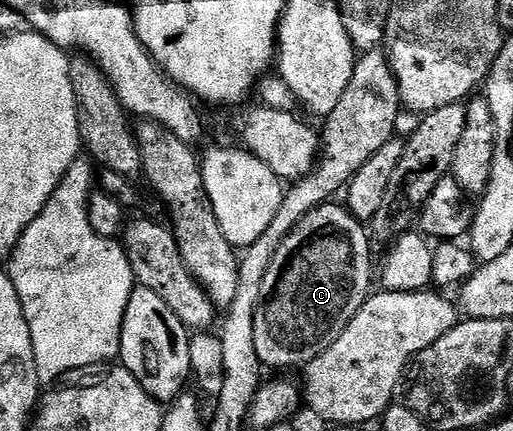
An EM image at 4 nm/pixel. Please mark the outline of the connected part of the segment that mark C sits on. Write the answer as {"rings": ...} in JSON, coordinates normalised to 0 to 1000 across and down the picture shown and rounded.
{"rings":[[[653,469],[624,473],[612,483],[602,497],[595,497],[595,506],[587,506],[587,515],[579,515],[579,524],[571,524],[571,534],[544,566],[544,575],[536,582],[536,596],[530,599],[522,631],[517,636],[513,654],[511,703],[497,726],[497,763],[493,766],[493,784],[497,787],[499,821],[507,847],[522,854],[575,854],[596,849],[626,824],[641,803],[649,803],[649,794],[657,794],[657,784],[673,766],[673,756],[696,729],[696,719],[704,719],[708,703],[715,698],[715,689],[725,684],[723,668],[723,575],[725,559],[719,555],[719,538],[702,513],[694,510],[674,480],[653,476]]]}

